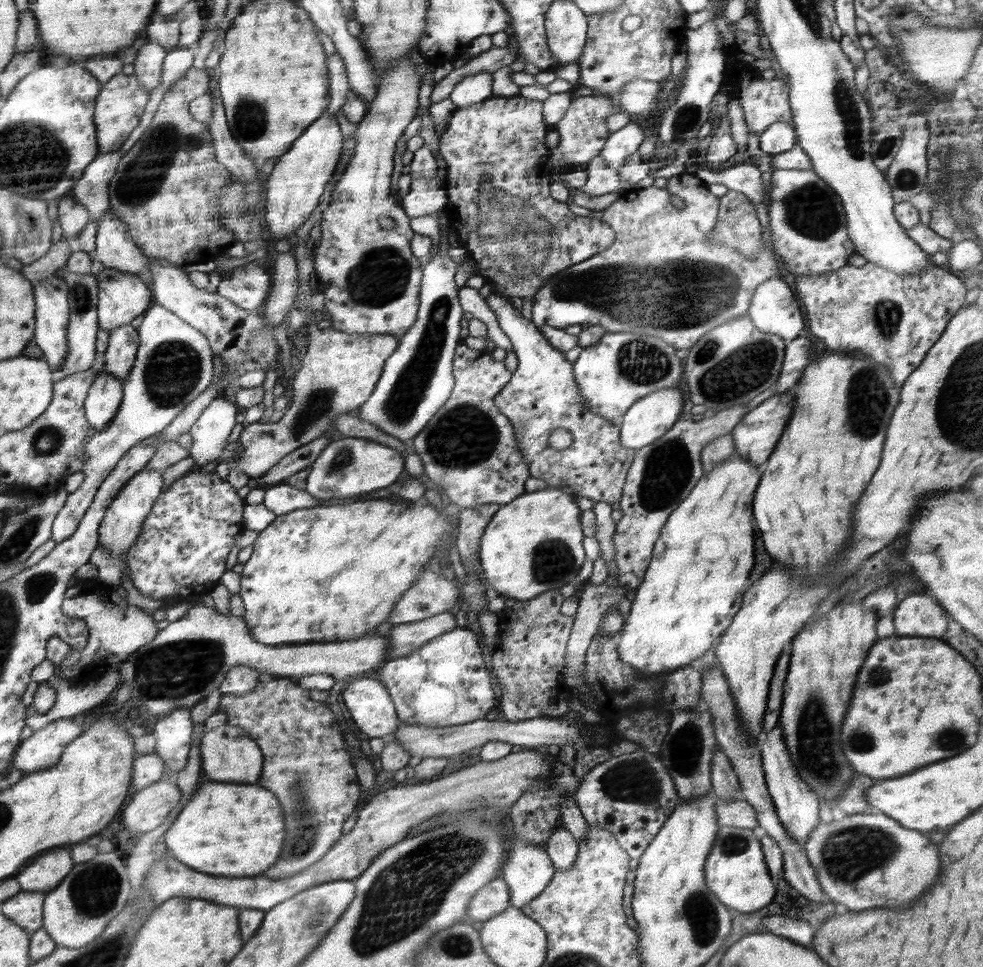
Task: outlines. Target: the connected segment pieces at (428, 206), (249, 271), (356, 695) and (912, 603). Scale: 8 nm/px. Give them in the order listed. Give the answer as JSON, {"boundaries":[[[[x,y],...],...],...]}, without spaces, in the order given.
{"boundaries":[[[[411,178],[410,191],[401,202],[409,218],[420,218],[438,212],[446,201],[446,188],[440,179]]],[[[250,261],[232,270],[232,274],[224,278],[216,292],[230,298],[240,308],[254,312],[254,308],[264,306],[268,288],[268,273],[262,265]]],[[[360,676],[350,680],[342,697],[341,704],[369,739],[386,738],[398,728],[393,698],[378,679]]],[[[914,594],[895,609],[894,628],[898,636],[942,636],[946,630],[946,610],[934,595]]]]}

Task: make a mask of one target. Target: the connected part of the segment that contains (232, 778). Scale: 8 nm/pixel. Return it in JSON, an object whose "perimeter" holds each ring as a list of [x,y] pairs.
{"perimeter":[[[227,722],[211,730],[206,730],[201,742],[203,768],[212,780],[224,782],[256,782],[262,770],[264,754],[260,744],[244,731],[244,727]]]}

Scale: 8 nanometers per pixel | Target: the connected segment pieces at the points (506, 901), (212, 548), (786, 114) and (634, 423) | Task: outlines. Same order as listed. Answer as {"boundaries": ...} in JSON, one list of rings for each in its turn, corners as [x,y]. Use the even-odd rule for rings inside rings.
{"boundaries":[[[[498,877],[475,893],[469,908],[466,909],[466,916],[472,922],[484,922],[504,912],[508,906],[510,906],[509,886],[502,877]]],[[[195,471],[188,473],[170,484],[161,498],[156,501],[152,513],[147,518],[144,531],[137,544],[131,547],[126,560],[130,566],[131,579],[144,596],[168,603],[191,603],[198,598],[213,594],[220,578],[228,572],[228,558],[238,542],[238,534],[244,530],[242,522],[244,502],[238,490],[222,478],[220,474]]],[[[718,34],[718,47],[722,47],[722,51],[726,54],[726,73],[724,81],[723,92],[728,92],[730,98],[736,98],[738,104],[742,106],[742,112],[744,112],[744,120],[746,121],[748,130],[750,134],[762,135],[776,122],[788,122],[792,124],[793,122],[793,111],[792,106],[790,106],[790,86],[785,80],[778,80],[774,78],[772,80],[765,80],[761,73],[753,70],[751,66],[741,66],[736,62],[734,56],[740,54],[741,50],[738,47],[728,48],[726,47],[726,38],[723,34]],[[731,94],[734,94],[731,97]]],[[[678,387],[656,390],[634,402],[622,418],[622,446],[637,450],[652,445],[673,428],[682,417],[683,408],[684,400]]]]}

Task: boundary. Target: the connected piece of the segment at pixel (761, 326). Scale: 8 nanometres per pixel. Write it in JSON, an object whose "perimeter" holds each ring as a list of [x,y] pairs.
{"perimeter":[[[774,278],[756,290],[747,315],[758,330],[794,340],[804,328],[800,306],[786,282]]]}

